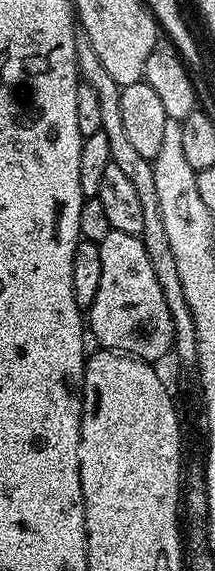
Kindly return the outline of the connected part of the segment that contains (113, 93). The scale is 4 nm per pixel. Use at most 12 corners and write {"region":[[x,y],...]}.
{"region":[[84,34],[77,70],[95,94],[101,132],[143,205],[143,250],[171,306],[185,295],[167,243],[153,162],[123,126],[121,85]]}

